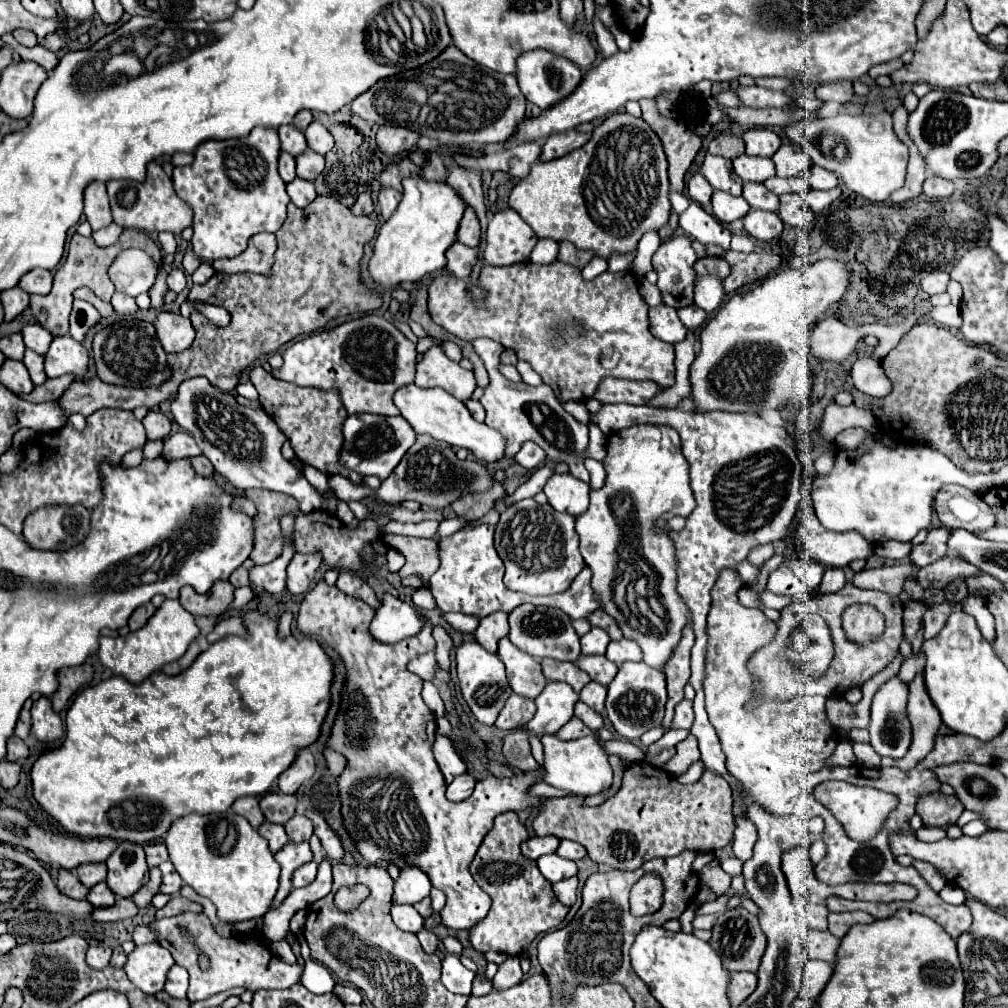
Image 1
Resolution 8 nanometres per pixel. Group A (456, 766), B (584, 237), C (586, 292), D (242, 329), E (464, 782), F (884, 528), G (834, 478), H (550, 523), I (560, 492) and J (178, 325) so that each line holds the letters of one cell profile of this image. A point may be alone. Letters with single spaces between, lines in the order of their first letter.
A
B
C
D
E
F G
H
I
J

